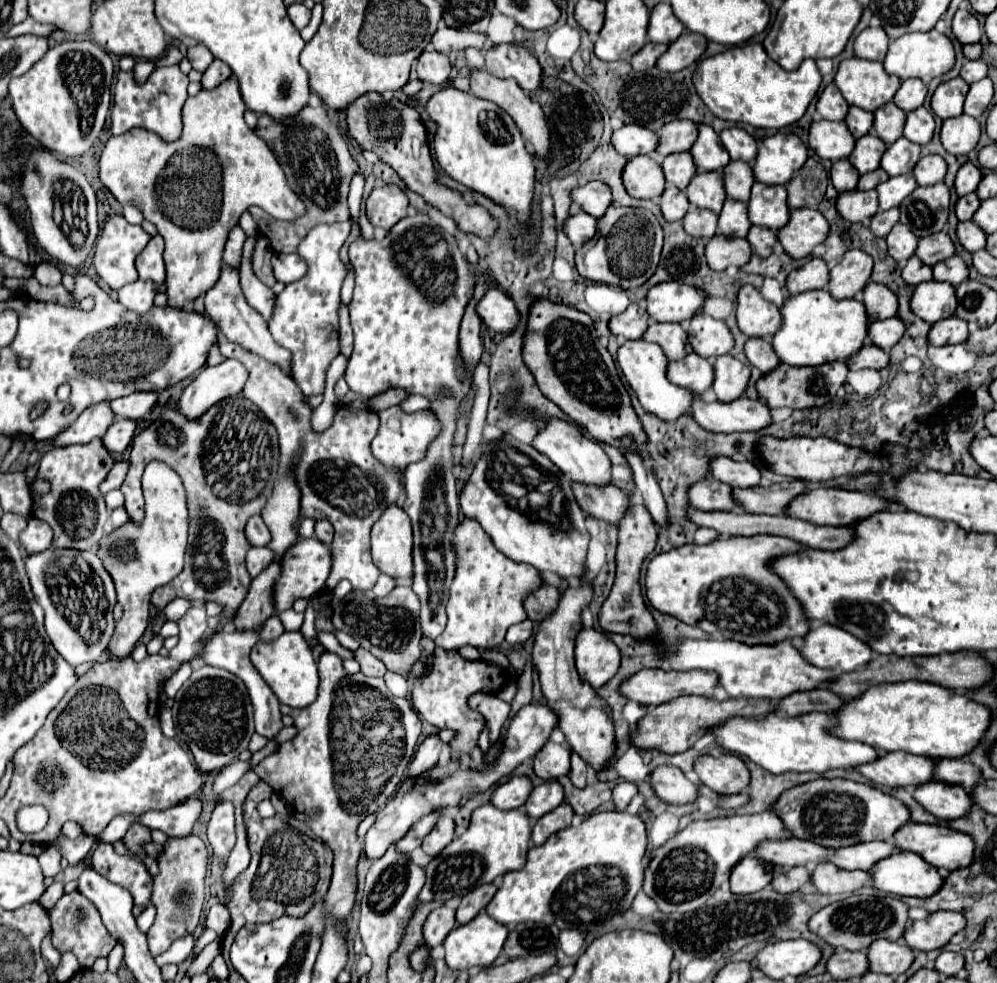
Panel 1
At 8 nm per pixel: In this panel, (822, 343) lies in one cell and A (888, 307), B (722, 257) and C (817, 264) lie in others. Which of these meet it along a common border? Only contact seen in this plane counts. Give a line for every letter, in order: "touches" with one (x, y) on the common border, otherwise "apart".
A: touches (866, 311)
B: apart
C: touches (807, 291)

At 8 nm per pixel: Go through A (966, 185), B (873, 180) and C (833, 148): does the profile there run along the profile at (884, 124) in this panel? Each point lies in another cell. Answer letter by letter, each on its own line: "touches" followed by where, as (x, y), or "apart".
A: apart
B: apart
C: apart

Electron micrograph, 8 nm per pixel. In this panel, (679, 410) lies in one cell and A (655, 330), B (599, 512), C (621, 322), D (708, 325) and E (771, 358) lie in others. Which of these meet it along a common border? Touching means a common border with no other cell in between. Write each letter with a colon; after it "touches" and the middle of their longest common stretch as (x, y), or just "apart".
A: touches (658, 345)
B: apart
C: touches (632, 339)
D: apart
E: apart

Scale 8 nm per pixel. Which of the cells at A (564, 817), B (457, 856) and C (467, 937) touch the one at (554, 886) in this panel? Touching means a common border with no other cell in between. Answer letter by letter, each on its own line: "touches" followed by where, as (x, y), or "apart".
A: touches (551, 835)
B: touches (521, 867)
C: touches (495, 920)

